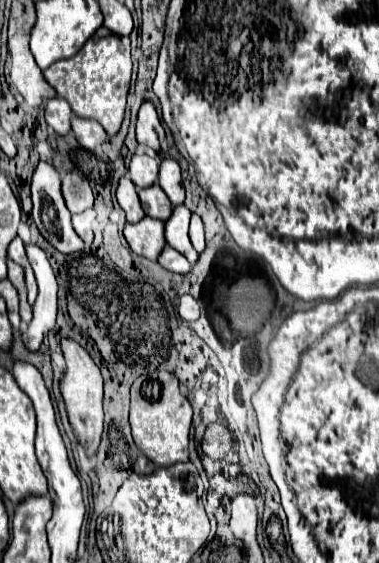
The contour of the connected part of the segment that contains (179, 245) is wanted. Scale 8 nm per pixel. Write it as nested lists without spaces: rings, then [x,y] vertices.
[[[176,206],[170,216],[170,222],[166,222],[166,240],[174,250],[186,256],[190,264],[194,264],[198,260],[198,252],[192,248],[190,238],[188,238],[190,216],[192,212],[186,206]]]

